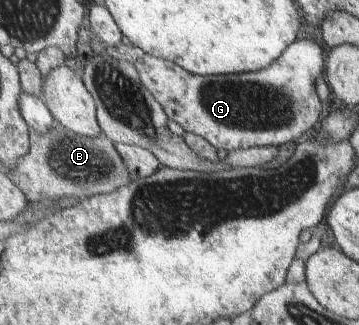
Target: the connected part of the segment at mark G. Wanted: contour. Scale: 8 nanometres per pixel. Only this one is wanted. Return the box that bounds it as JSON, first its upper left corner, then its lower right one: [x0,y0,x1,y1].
[91,32,327,154]

